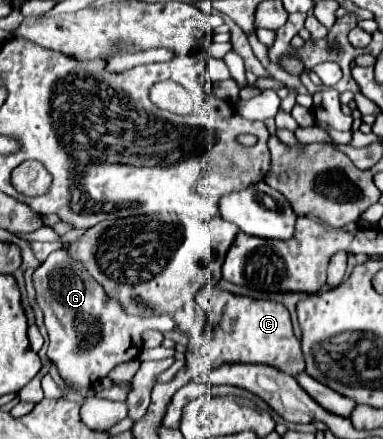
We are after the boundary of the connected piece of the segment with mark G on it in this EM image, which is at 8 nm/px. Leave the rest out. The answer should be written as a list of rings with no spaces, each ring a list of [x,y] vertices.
[[[67,250],[51,252],[33,272],[33,282],[49,334],[47,356],[57,366],[61,378],[75,388],[89,388],[99,378],[105,378],[117,364],[137,358],[143,330],[155,328],[171,332],[175,328],[171,316],[127,316]]]

